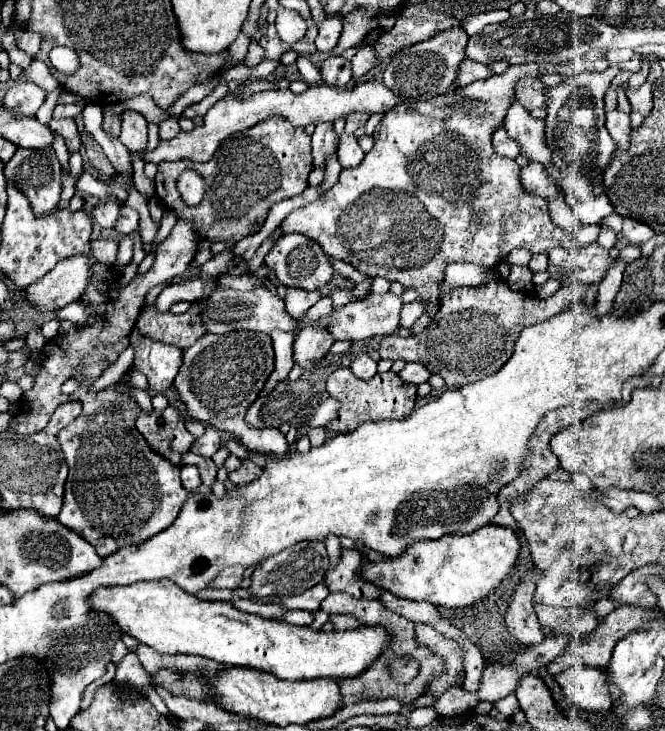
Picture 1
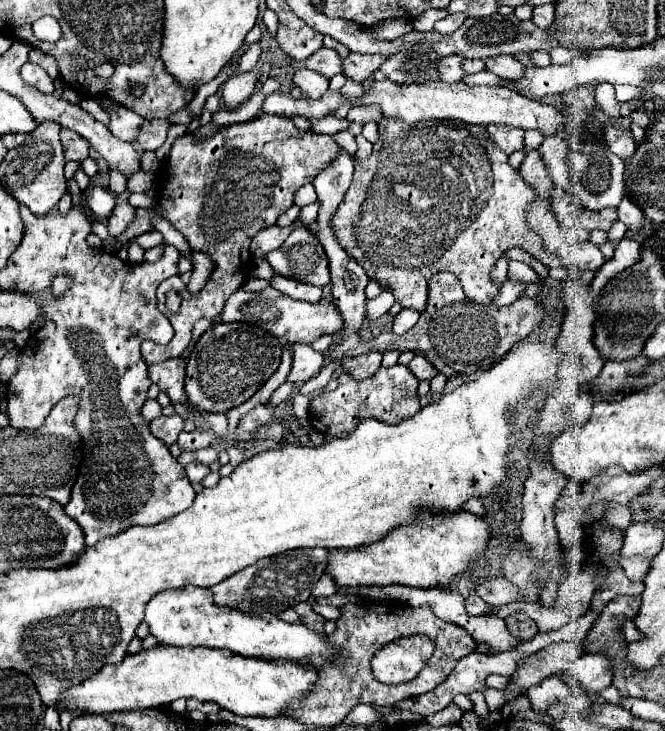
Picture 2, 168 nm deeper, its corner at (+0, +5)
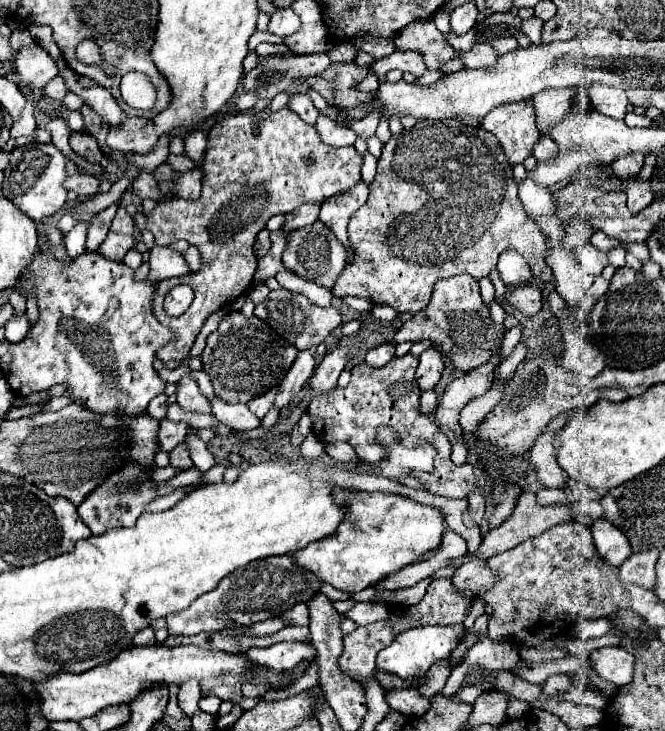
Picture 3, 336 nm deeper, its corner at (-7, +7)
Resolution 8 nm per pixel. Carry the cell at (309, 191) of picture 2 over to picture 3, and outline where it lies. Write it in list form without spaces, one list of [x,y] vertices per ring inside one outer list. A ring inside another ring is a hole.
[[[307,203],[301,205],[299,209],[295,209],[293,213],[285,215],[285,223],[281,227],[281,233],[289,233],[291,229],[299,229],[305,225],[311,225],[317,219],[319,213],[319,203]]]

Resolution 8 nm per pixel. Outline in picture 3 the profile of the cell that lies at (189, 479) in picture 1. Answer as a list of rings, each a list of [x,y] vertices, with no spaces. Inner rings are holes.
[[[189,429],[187,437],[185,437],[185,443],[187,443],[189,455],[191,455],[195,467],[197,467],[199,471],[207,471],[207,469],[211,469],[211,467],[215,465],[215,459],[213,459],[213,455],[209,453],[207,445],[205,445],[195,433],[197,433],[197,429]]]

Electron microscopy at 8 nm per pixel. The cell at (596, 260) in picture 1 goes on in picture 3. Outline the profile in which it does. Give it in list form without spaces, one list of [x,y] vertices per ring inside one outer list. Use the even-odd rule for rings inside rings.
[[[585,243],[581,247],[575,249],[575,259],[579,263],[579,267],[591,275],[601,275],[601,271],[605,269],[605,265],[609,265],[607,253],[595,249],[591,243]]]

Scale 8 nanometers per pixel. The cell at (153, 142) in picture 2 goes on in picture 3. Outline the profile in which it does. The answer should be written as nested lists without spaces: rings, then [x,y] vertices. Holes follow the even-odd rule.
[[[125,117],[121,125],[109,125],[107,145],[113,151],[133,151],[133,153],[149,153],[157,143],[159,135],[155,133],[155,125],[149,119],[141,117]]]

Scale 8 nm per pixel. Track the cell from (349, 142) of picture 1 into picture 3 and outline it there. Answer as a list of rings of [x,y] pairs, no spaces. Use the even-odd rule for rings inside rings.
[[[319,115],[317,117],[315,129],[317,129],[321,141],[327,143],[327,145],[331,145],[331,147],[349,147],[357,139],[357,135],[355,135],[353,129],[343,127],[343,125],[337,125],[335,121],[331,121],[325,115]]]

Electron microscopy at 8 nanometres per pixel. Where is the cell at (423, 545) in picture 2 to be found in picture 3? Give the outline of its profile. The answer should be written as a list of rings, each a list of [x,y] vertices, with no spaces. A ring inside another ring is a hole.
[[[337,489],[333,499],[339,507],[347,509],[337,531],[325,539],[313,541],[291,557],[295,565],[311,571],[323,583],[329,583],[339,591],[347,591],[351,595],[363,591],[441,545],[445,521],[441,511],[435,507],[415,503],[409,497],[395,493],[347,493]]]

